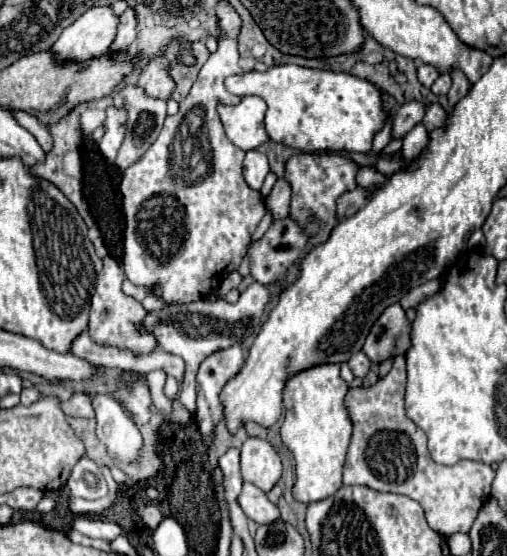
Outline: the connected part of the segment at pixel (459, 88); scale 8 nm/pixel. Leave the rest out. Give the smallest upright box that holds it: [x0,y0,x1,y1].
[447,69,471,105]

